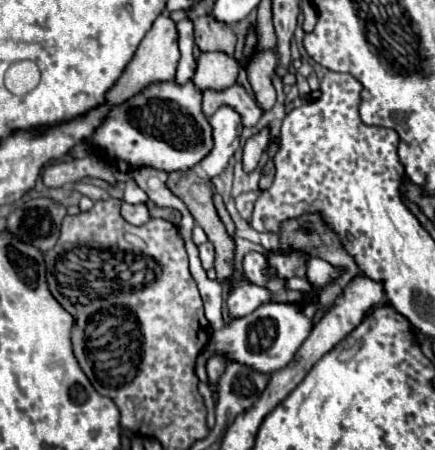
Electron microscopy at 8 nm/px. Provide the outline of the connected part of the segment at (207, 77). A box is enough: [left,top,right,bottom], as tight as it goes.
[193,51,251,91]

